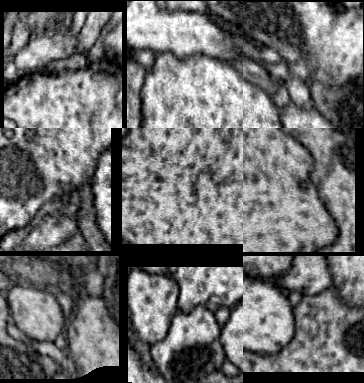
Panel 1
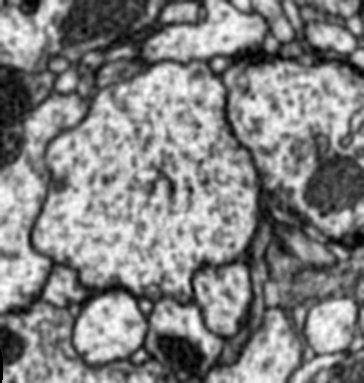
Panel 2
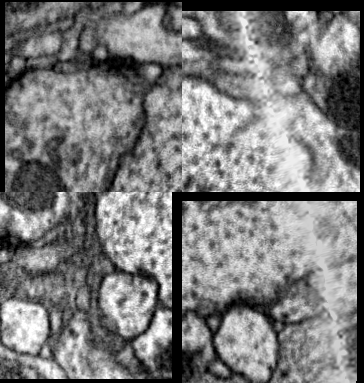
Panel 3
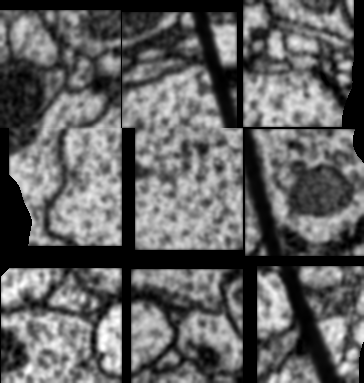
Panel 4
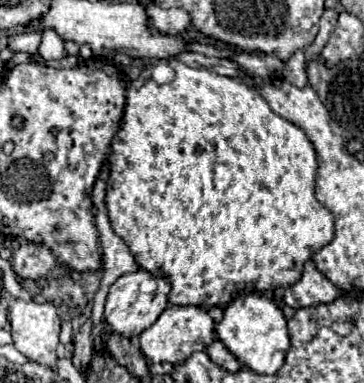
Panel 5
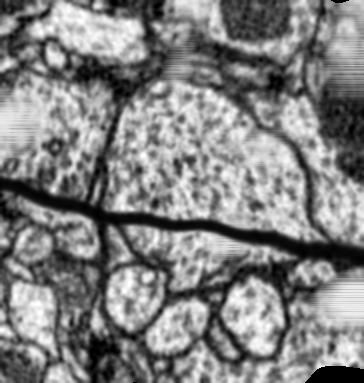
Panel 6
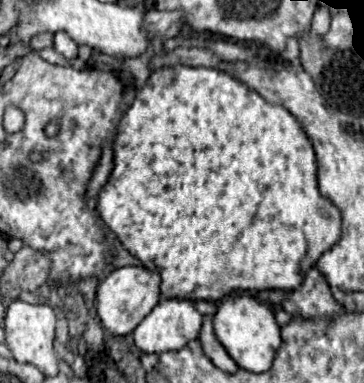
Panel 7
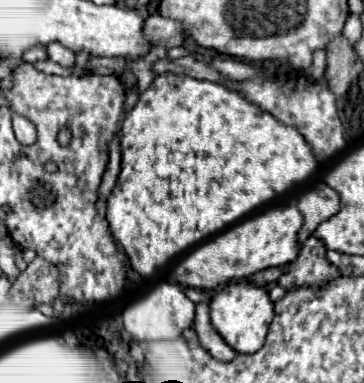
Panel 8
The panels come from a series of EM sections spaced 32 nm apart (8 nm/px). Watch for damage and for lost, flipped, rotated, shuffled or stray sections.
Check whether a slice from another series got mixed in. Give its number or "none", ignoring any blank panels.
none

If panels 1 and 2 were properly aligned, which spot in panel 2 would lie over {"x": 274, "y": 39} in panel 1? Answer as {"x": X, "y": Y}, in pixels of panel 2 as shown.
{"x": 87, "y": 43}

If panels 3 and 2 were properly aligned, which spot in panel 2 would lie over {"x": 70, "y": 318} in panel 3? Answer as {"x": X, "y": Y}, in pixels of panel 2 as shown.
{"x": 284, "y": 317}

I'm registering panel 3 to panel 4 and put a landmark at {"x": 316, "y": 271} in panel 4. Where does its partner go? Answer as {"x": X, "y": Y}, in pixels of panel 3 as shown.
{"x": 41, "y": 258}

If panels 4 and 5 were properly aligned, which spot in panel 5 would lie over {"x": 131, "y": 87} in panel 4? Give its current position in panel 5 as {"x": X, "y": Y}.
{"x": 243, "y": 83}

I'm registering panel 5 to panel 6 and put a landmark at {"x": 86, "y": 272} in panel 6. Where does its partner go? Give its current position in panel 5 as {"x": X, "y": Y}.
{"x": 86, "y": 285}

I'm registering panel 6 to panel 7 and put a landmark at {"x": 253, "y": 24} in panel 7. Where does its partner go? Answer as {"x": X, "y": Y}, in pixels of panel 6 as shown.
{"x": 261, "y": 39}

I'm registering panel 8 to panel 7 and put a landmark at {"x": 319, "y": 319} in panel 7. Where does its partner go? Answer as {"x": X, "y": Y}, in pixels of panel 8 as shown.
{"x": 313, "y": 283}

